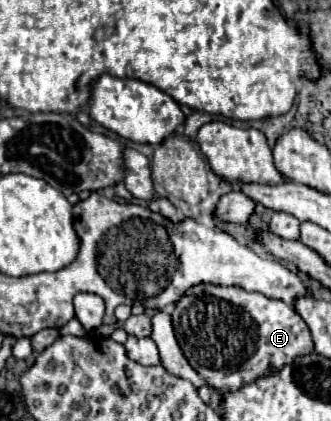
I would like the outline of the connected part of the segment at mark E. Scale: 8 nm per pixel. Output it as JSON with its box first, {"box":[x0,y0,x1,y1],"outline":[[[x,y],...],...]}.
{"box":[172,283,314,393],"outline":[[[208,283],[190,287],[176,303],[172,323],[176,339],[188,363],[206,379],[210,387],[216,389],[216,393],[224,389],[240,389],[244,383],[254,381],[270,369],[280,369],[284,363],[290,363],[296,357],[314,351],[310,329],[292,305],[286,305],[278,299],[270,299],[262,293],[244,291],[242,287],[220,287]]]}

